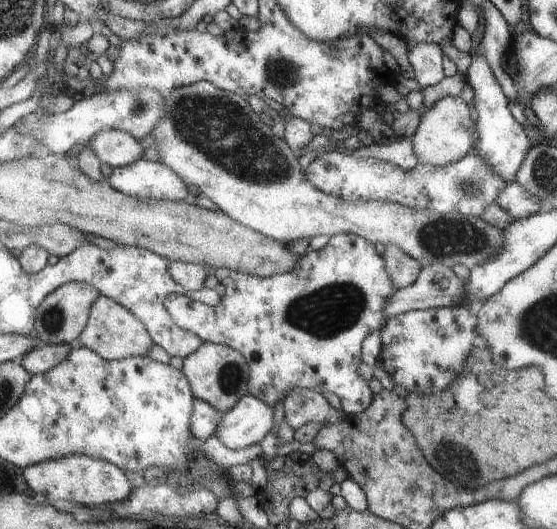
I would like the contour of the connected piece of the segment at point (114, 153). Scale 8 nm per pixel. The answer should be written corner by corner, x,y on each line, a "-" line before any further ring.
121,130
98,131
90,139
91,149
100,163
120,168
141,159
144,148
137,139

